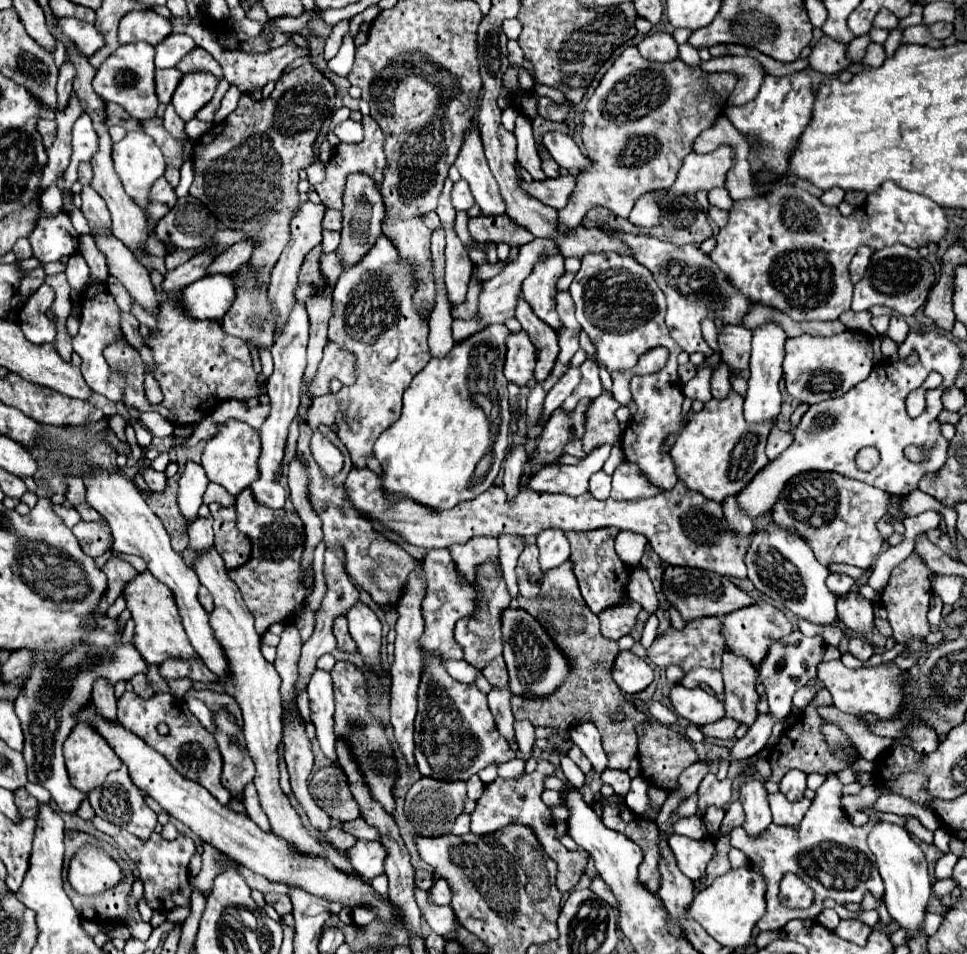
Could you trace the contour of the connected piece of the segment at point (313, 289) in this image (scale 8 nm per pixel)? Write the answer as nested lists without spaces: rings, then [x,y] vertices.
[[[317,246],[305,256],[305,262],[301,266],[295,298],[303,306],[311,296],[323,292],[327,286],[327,280],[321,276],[321,256],[323,256],[323,246]]]

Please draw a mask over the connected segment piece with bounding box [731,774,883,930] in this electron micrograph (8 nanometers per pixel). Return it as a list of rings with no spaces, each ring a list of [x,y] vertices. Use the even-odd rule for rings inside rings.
[[[827,774],[821,788],[817,788],[817,796],[809,806],[805,818],[797,826],[777,826],[771,824],[761,836],[749,836],[741,826],[731,830],[731,846],[739,848],[747,854],[749,862],[757,872],[765,876],[765,916],[757,922],[759,930],[783,928],[789,920],[815,920],[823,910],[823,900],[831,898],[839,906],[845,904],[861,904],[863,896],[871,892],[877,900],[883,896],[883,886],[879,888],[879,872],[877,864],[873,864],[873,854],[867,846],[867,836],[873,830],[873,824],[881,822],[877,816],[871,816],[867,824],[853,826],[847,814],[841,808],[841,790],[843,784],[837,774]],[[785,872],[799,874],[813,890],[815,902],[807,910],[789,910],[779,904],[779,880]]]

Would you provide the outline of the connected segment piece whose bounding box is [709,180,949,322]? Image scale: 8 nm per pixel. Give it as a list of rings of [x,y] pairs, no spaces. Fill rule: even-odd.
[[[779,180],[763,198],[737,200],[729,210],[729,222],[717,234],[717,246],[709,258],[725,272],[729,284],[749,300],[773,306],[787,314],[789,318],[801,320],[837,320],[843,312],[851,308],[853,284],[849,278],[849,262],[859,246],[869,246],[873,250],[889,248],[893,244],[905,244],[919,250],[927,244],[939,244],[949,232],[949,220],[945,210],[929,200],[927,196],[907,192],[893,182],[881,184],[875,194],[869,194],[865,204],[853,210],[851,216],[841,216],[837,208],[823,206],[819,198],[811,196],[803,188]]]

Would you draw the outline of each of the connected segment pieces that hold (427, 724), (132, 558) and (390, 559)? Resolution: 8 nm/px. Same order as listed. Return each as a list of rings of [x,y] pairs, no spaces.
[[[425,658],[419,686],[419,712],[415,718],[415,762],[423,776],[437,780],[469,780],[481,768],[515,758],[507,742],[499,736],[495,720],[487,708],[487,698],[475,684],[453,680],[437,658]]]
[[[115,551],[112,552],[112,555],[129,562],[138,572],[143,572],[147,569],[146,562],[138,556]]]
[[[308,424],[299,425],[299,444],[297,444],[297,452],[303,456],[303,460],[309,464],[309,500],[315,508],[315,512],[321,516],[323,520],[323,534],[325,534],[325,544],[327,548],[339,546],[345,552],[345,570],[349,572],[349,576],[371,594],[371,598],[375,600],[375,604],[395,604],[397,598],[401,596],[401,590],[407,582],[407,576],[417,570],[417,560],[407,554],[401,546],[389,542],[387,538],[383,538],[381,534],[377,534],[373,530],[373,524],[359,516],[353,506],[347,500],[347,494],[343,490],[343,480],[347,478],[349,472],[353,468],[350,454],[344,444],[337,438],[336,434],[325,425],[320,425],[318,430],[326,436],[344,455],[343,469],[333,476],[333,478],[325,478],[321,474],[321,470],[317,468],[313,456],[311,456],[311,436],[313,430]]]

